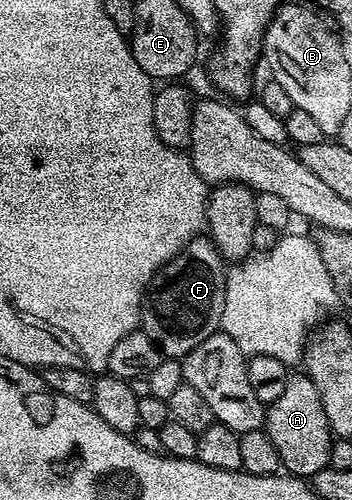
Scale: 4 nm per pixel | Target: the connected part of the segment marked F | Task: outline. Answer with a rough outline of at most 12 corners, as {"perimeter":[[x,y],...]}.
{"perimeter":[[199,235],[158,270],[141,332],[181,359],[219,332],[224,262]]}

